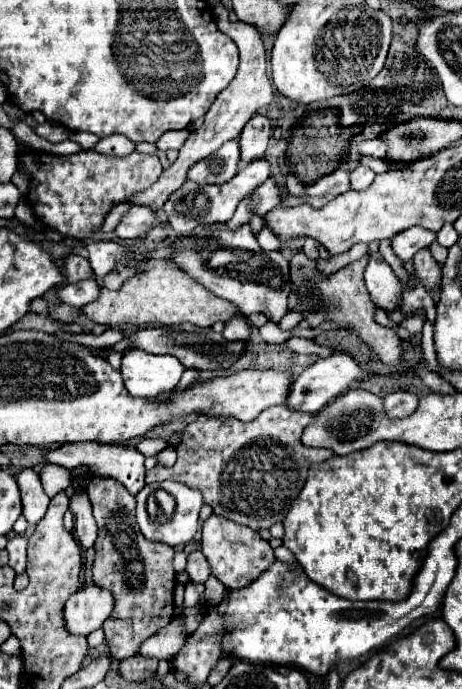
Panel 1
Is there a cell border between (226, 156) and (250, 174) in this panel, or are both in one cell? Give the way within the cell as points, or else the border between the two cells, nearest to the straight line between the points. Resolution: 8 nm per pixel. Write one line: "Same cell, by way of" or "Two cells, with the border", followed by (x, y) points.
Two cells, with the border (186, 180), (192, 181), (193, 183), (197, 183), (197, 185), (225, 184), (227, 181), (230, 181), (234, 176), (236, 176), (237, 171), (240, 167)

